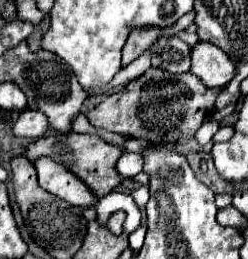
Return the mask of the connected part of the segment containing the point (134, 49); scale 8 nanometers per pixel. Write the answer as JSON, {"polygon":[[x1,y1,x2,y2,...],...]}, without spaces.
{"polygon":[[152,27,152,29,134,29,124,45,124,51,122,51,122,67,130,65,134,59,138,59,148,47,150,43,160,35,162,29,158,27]]}

